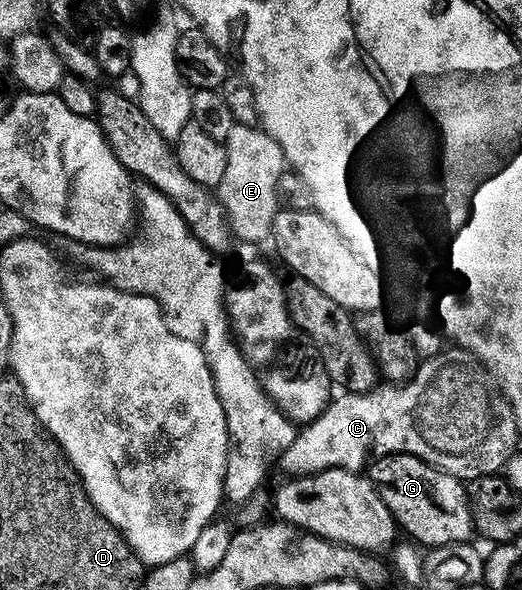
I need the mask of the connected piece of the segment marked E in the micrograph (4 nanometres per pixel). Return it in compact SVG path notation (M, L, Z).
M236 125L232 133L228 133L224 142L228 153L228 165L224 169L224 177L216 189L216 195L226 211L226 220L230 222L233 238L243 239L246 243L267 242L270 239L274 215L280 210L276 197L276 181L284 170L280 145L276 145L276 141L272 141L272 137L263 131L261 126L249 127L248 125Z

